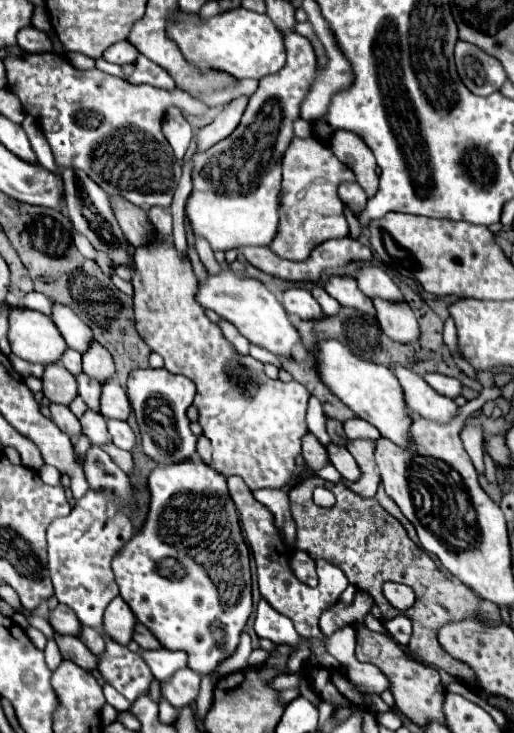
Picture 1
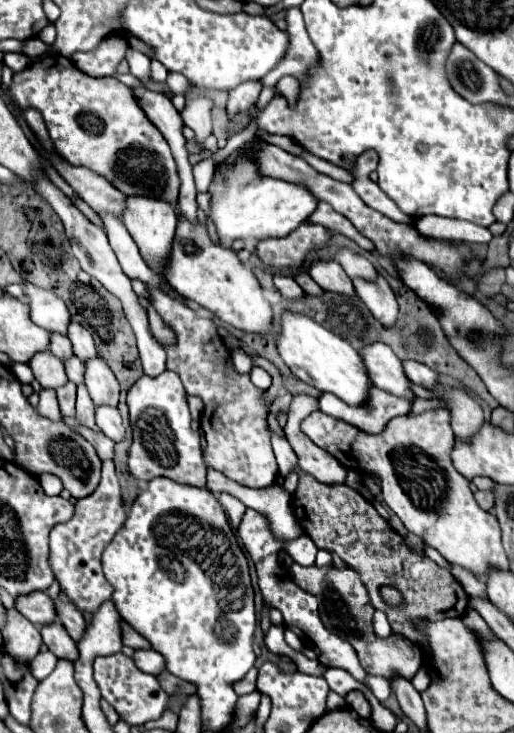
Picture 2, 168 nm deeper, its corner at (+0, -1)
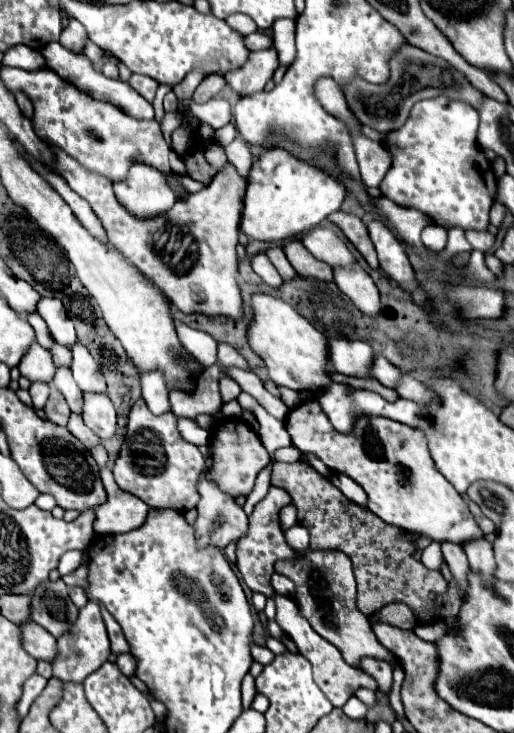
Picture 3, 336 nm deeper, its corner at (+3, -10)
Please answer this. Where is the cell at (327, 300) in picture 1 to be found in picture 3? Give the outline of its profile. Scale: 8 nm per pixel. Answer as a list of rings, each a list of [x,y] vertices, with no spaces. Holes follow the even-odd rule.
[[[280,246],[268,248],[268,250],[266,250],[266,256],[270,258],[270,262],[274,264],[274,268],[280,272],[280,276],[282,276],[284,280],[292,280],[292,278],[296,276],[296,270],[294,270],[292,264],[286,260],[286,256],[284,256],[284,252],[282,252]]]

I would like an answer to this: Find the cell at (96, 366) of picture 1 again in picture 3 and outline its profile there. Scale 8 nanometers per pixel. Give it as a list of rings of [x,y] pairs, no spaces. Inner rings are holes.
[[[42,296],[40,302],[36,304],[36,312],[44,318],[44,322],[48,324],[56,342],[60,342],[64,346],[72,346],[78,340],[76,332],[74,332],[74,324],[68,318],[62,300]]]

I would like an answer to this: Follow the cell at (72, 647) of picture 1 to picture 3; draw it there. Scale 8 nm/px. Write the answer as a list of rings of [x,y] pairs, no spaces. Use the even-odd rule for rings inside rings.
[[[32,620],[20,624],[20,630],[22,630],[22,644],[28,654],[32,654],[36,660],[46,660],[46,662],[54,660],[56,638],[52,634],[44,632],[44,628],[40,628]]]

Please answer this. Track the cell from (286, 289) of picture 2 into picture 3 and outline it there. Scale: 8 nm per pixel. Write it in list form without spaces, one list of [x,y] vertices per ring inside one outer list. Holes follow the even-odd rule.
[[[256,254],[252,260],[250,260],[250,264],[252,264],[252,268],[254,268],[254,272],[266,282],[266,284],[270,284],[270,286],[274,286],[274,288],[278,288],[280,284],[282,284],[282,278],[280,278],[280,274],[276,272],[276,268],[272,266],[272,262],[268,260],[268,256],[266,254]]]

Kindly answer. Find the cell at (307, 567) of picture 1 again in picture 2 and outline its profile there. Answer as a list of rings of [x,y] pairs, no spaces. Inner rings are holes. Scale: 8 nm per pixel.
[[[293,563],[291,565],[291,577],[293,581],[309,591],[311,595],[315,595],[319,599],[319,615],[321,615],[321,621],[323,625],[339,635],[339,637],[345,637],[353,649],[357,651],[357,657],[363,665],[363,669],[369,673],[369,675],[375,675],[375,677],[383,677],[391,683],[391,679],[395,677],[403,677],[407,681],[411,681],[417,673],[417,669],[421,667],[421,649],[417,645],[413,645],[409,639],[405,639],[403,635],[391,635],[387,639],[381,639],[375,635],[373,631],[373,605],[369,601],[369,595],[367,595],[367,589],[363,587],[359,575],[355,575],[353,569],[345,567],[345,569],[337,569],[337,567],[331,567],[331,569],[319,569],[315,565],[311,567],[303,567],[299,563]]]

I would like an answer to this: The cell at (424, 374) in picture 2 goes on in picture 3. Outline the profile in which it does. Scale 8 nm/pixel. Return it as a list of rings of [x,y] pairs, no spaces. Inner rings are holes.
[[[376,354],[376,360],[372,364],[372,378],[376,378],[380,384],[388,386],[388,388],[394,388],[396,380],[402,376],[404,372],[398,370],[396,366],[392,366],[384,356]]]

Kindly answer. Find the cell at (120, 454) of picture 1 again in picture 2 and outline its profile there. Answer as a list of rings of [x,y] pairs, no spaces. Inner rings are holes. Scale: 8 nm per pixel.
[[[79,427],[79,433],[95,447],[99,459],[113,459],[115,457],[115,443],[111,439],[107,439],[103,433],[97,433],[95,431],[89,431],[87,427]]]

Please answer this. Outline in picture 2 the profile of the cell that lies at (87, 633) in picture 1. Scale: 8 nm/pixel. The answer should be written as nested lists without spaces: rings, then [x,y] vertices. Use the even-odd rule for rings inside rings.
[[[59,593],[59,597],[55,599],[55,605],[57,605],[57,617],[59,617],[61,625],[65,625],[67,633],[71,635],[73,641],[79,641],[87,629],[87,623],[83,619],[81,611],[73,603],[69,603],[63,593]]]

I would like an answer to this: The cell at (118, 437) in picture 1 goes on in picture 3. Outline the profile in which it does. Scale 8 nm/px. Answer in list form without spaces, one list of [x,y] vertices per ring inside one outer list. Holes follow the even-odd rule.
[[[82,394],[82,420],[84,424],[94,430],[102,440],[108,440],[116,432],[116,410],[114,404],[106,394]]]

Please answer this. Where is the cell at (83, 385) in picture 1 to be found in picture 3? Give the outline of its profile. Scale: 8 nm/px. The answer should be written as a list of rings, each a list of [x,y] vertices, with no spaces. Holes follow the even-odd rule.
[[[54,342],[52,348],[50,348],[50,354],[52,354],[52,360],[54,360],[56,366],[70,366],[70,362],[72,362],[70,350],[66,346],[62,346],[62,344]]]

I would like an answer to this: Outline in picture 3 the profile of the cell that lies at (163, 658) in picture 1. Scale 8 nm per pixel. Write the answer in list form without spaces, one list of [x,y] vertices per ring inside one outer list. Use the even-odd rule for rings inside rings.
[[[120,654],[116,658],[116,666],[120,668],[120,672],[124,676],[132,676],[134,674],[134,668],[136,668],[136,660],[130,656],[130,654]]]

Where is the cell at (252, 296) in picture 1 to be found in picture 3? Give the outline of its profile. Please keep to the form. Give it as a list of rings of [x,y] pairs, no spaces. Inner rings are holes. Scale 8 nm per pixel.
[[[52,148],[52,166],[68,182],[68,186],[82,196],[100,218],[108,242],[122,252],[134,266],[138,266],[150,280],[154,280],[174,306],[182,312],[202,312],[206,316],[242,316],[242,296],[236,282],[238,274],[238,216],[244,206],[244,192],[248,182],[240,178],[228,162],[224,170],[204,190],[190,194],[186,200],[178,198],[170,212],[154,216],[152,220],[136,220],[132,212],[118,204],[112,182],[82,164],[78,164],[60,148]]]

